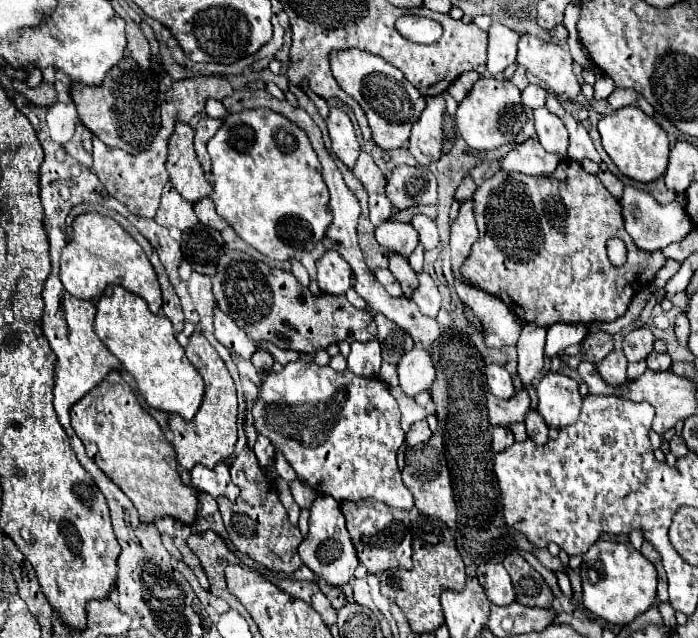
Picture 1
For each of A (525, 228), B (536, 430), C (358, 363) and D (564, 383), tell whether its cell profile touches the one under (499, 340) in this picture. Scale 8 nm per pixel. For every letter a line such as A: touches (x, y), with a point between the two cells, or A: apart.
A: touches (495, 296)
B: apart
C: apart
D: apart

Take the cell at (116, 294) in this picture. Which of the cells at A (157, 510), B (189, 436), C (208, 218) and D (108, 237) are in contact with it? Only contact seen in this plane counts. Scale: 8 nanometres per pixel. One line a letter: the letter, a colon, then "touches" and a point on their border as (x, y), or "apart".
A: touches (134, 390)
B: touches (203, 389)
C: apart
D: touches (132, 293)

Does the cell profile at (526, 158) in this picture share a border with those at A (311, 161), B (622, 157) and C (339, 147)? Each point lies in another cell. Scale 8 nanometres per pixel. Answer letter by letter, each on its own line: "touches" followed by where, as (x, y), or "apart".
A: apart
B: apart
C: apart

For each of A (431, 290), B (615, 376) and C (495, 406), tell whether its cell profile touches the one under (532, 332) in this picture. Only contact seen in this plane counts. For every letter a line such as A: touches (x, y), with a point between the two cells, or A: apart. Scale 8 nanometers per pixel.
A: apart
B: apart
C: touches (529, 396)

